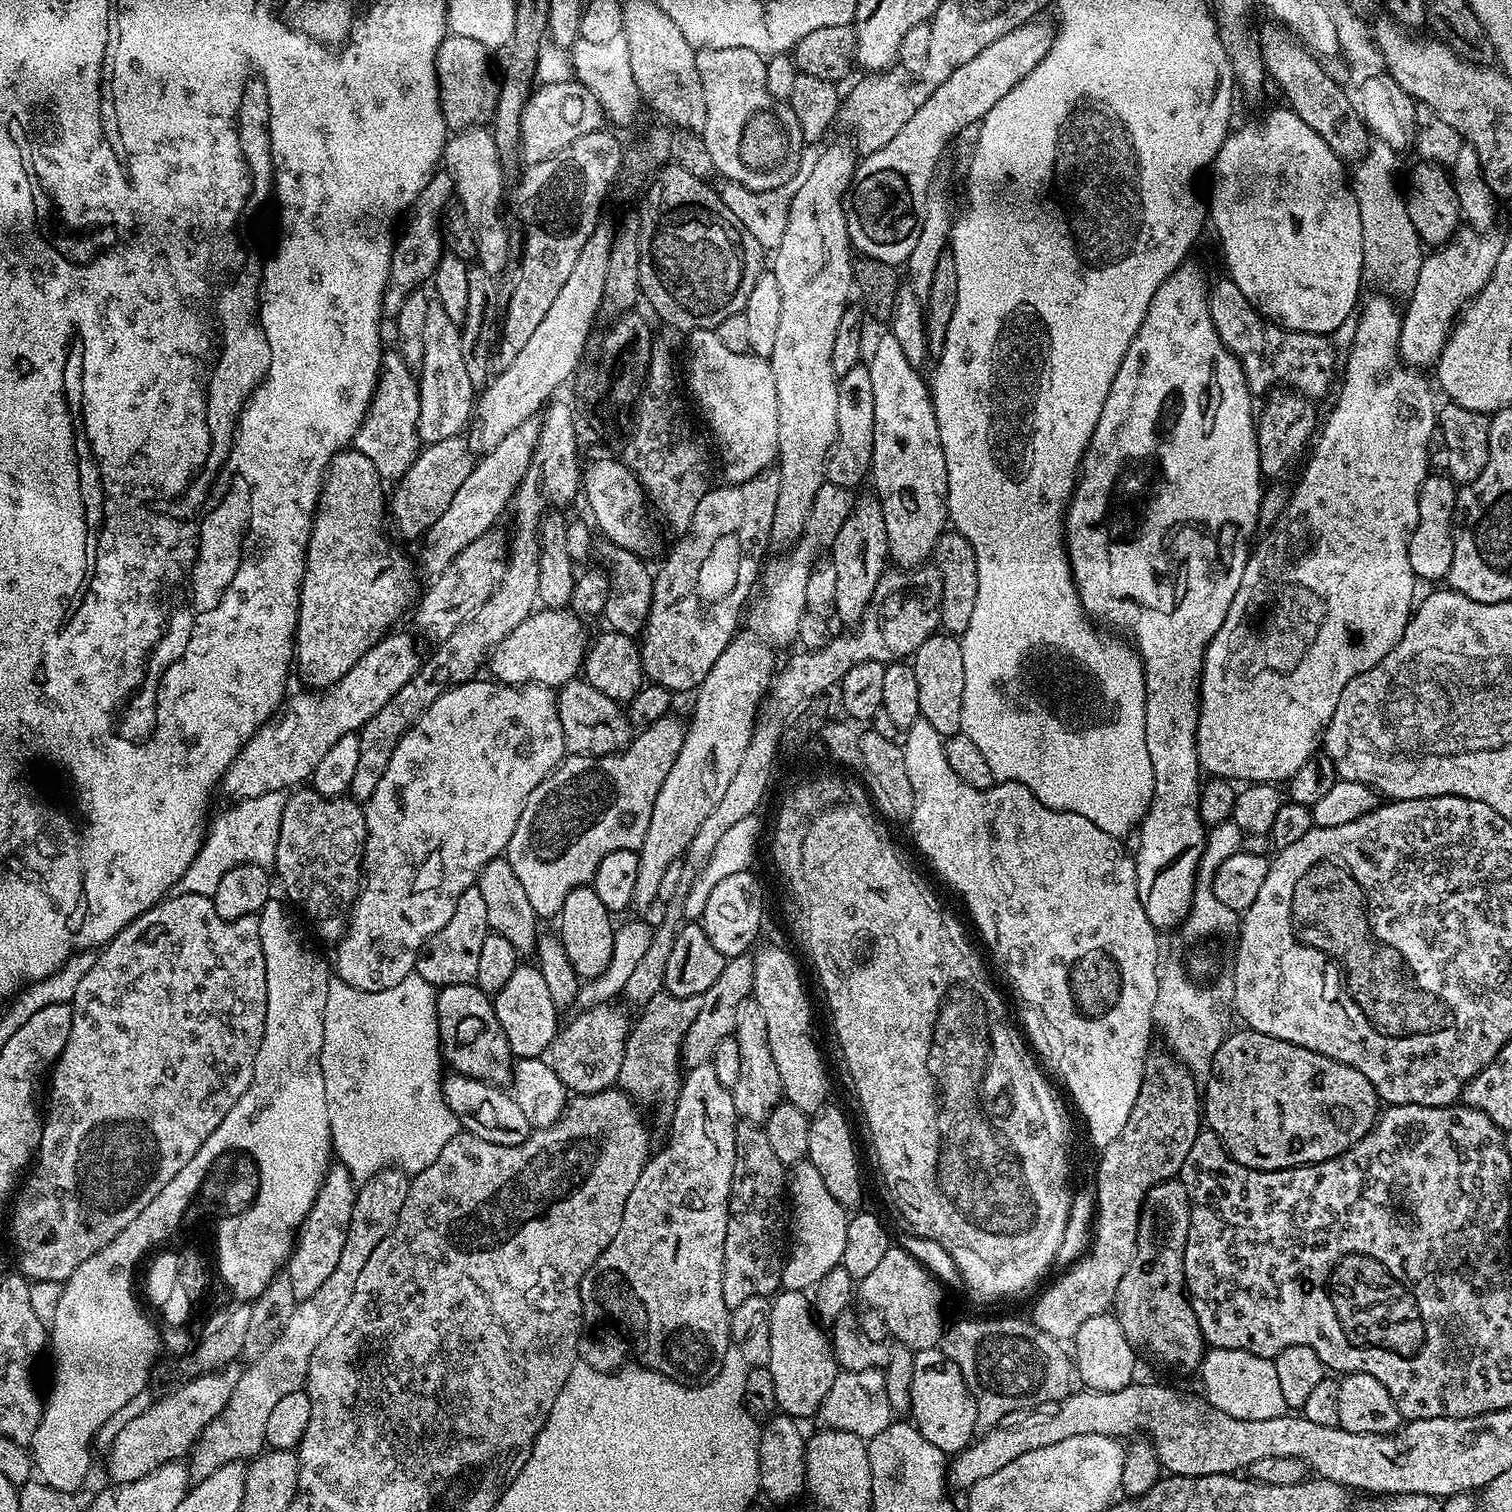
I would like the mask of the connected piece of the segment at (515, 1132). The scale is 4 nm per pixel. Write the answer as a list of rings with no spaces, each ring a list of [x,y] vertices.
[[[451,1073],[443,1077],[442,1087],[448,1108],[459,1118],[461,1127],[483,1141],[493,1142],[495,1145],[518,1146],[531,1136],[532,1127],[526,1114],[519,1109],[511,1093],[499,1085]]]

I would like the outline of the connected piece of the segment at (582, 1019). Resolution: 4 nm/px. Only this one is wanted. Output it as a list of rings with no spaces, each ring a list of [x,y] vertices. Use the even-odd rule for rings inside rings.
[[[607,1003],[585,1008],[579,1013],[581,1016],[574,1017],[557,1031],[550,1049],[550,1063],[569,1093],[589,1096],[611,1089],[620,1079],[622,1054],[630,1028],[612,1007]]]

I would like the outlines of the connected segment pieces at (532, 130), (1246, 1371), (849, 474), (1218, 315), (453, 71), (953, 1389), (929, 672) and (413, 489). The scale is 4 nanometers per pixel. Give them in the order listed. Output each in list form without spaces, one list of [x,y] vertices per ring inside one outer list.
[[[569,78],[554,84],[543,84],[531,93],[521,114],[519,159],[521,161],[524,159],[523,163],[528,166],[538,164],[543,160],[550,159],[554,155],[558,155],[560,151],[570,147],[576,139],[582,138],[583,135],[601,131],[605,124],[605,112],[598,98],[595,97],[595,94],[586,85],[580,84],[577,79]]]
[[[1209,1347],[1205,1351],[1198,1375],[1204,1379],[1209,1404],[1239,1420],[1265,1420],[1285,1415],[1286,1405],[1278,1386],[1275,1363],[1269,1357],[1255,1356],[1246,1350]]]
[[[857,366],[845,376],[839,377],[838,430],[834,450],[828,454],[828,465],[824,471],[827,483],[836,488],[856,490],[872,471],[874,454],[874,385],[870,382],[867,366]]]
[[[1223,278],[1210,288],[1208,309],[1212,311],[1212,321],[1216,324],[1216,333],[1228,351],[1233,352],[1244,368],[1244,377],[1248,379],[1248,390],[1253,394],[1267,393],[1276,376],[1284,378],[1288,367],[1288,344],[1284,344],[1285,331],[1277,330],[1271,323],[1261,322],[1262,317],[1251,302],[1238,290],[1231,278]]]
[[[447,35],[440,43],[435,58],[436,80],[439,82],[440,109],[444,121],[453,133],[465,129],[484,128],[491,125],[498,105],[501,81],[494,70],[494,60],[490,50],[474,38]]]
[[[938,1346],[922,1348],[913,1355],[914,1378],[912,1379],[911,1423],[938,1450],[955,1454],[967,1448],[976,1432],[976,1407],[968,1393],[962,1370],[950,1362],[948,1355]]]
[[[943,630],[937,631],[918,646],[910,663],[918,681],[919,719],[930,722],[942,737],[958,734],[962,730],[962,694],[966,690],[966,665],[962,662],[960,640]]]
[[[463,435],[451,436],[442,442],[427,445],[421,449],[410,470],[395,485],[388,508],[400,533],[408,538],[423,537],[428,529],[444,514],[454,494],[462,487],[462,482],[470,478],[474,457],[464,441]]]

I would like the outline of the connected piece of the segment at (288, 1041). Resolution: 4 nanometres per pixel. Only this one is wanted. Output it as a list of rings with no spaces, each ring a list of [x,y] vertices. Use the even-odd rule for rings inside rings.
[[[269,898],[264,903],[264,909],[258,913],[260,945],[266,958],[266,1022],[262,1046],[258,1050],[254,1074],[246,1094],[242,1094],[230,1114],[222,1118],[218,1130],[214,1130],[214,1134],[210,1134],[210,1138],[202,1142],[198,1154],[194,1154],[194,1158],[190,1158],[190,1162],[186,1162],[186,1166],[182,1166],[182,1170],[178,1170],[178,1174],[170,1182],[159,1185],[157,1192],[160,1193],[148,1205],[145,1203],[141,1207],[138,1218],[134,1218],[134,1222],[130,1222],[130,1226],[126,1226],[126,1230],[117,1234],[109,1244],[102,1246],[102,1250],[86,1258],[86,1262],[82,1262],[82,1266],[78,1266],[78,1270],[74,1270],[74,1274],[63,1281],[62,1298],[58,1298],[58,1310],[50,1326],[52,1389],[46,1392],[44,1414],[38,1422],[38,1430],[34,1430],[30,1445],[39,1479],[63,1492],[79,1493],[79,1488],[88,1476],[88,1463],[92,1460],[88,1453],[88,1443],[93,1443],[101,1426],[118,1410],[122,1410],[126,1402],[145,1391],[144,1383],[148,1380],[148,1374],[150,1378],[157,1356],[150,1351],[154,1346],[152,1328],[147,1328],[144,1320],[136,1316],[136,1308],[132,1308],[132,1296],[128,1296],[128,1272],[132,1272],[132,1260],[140,1256],[144,1244],[152,1244],[156,1236],[164,1236],[164,1232],[168,1232],[168,1228],[176,1224],[176,1216],[180,1216],[182,1210],[191,1205],[188,1200],[188,1196],[192,1196],[190,1184],[208,1162],[212,1148],[220,1152],[228,1142],[238,1138],[244,1148],[256,1152],[256,1160],[260,1160],[260,1168],[264,1168],[264,1189],[260,1192],[260,1204],[256,1204],[256,1208],[252,1208],[248,1216],[238,1221],[240,1268],[238,1264],[238,1271],[232,1267],[228,1272],[229,1282],[249,1302],[260,1296],[264,1287],[275,1280],[285,1267],[294,1247],[294,1233],[314,1206],[320,1184],[333,1159],[330,1110],[326,1106],[326,1082],[322,1082],[320,1065],[330,968],[320,961],[318,953],[311,952],[300,941],[300,936],[292,925],[292,916],[284,909],[285,901],[280,900]]]

